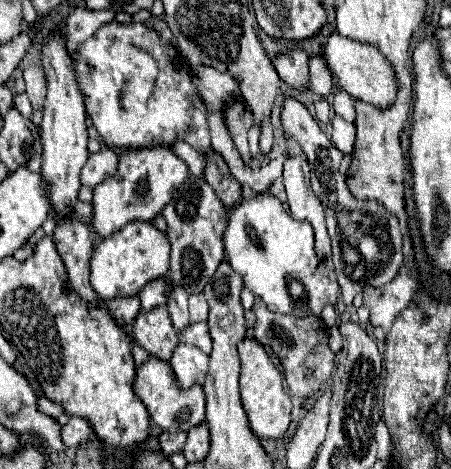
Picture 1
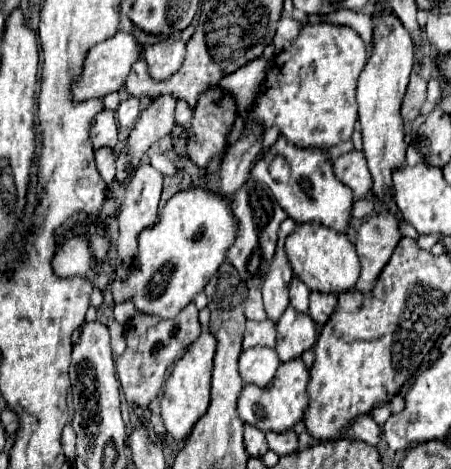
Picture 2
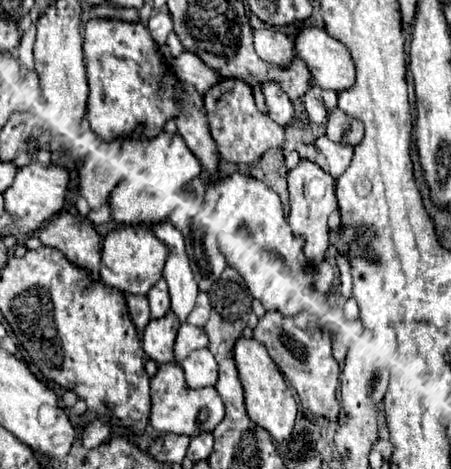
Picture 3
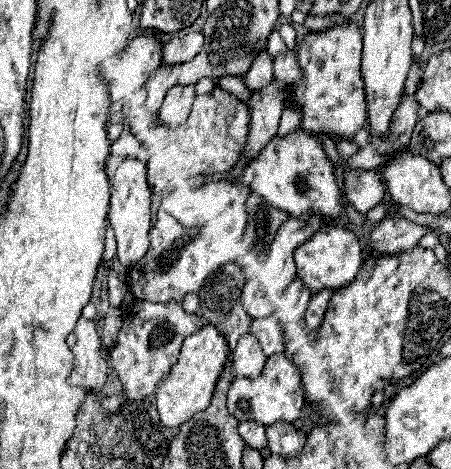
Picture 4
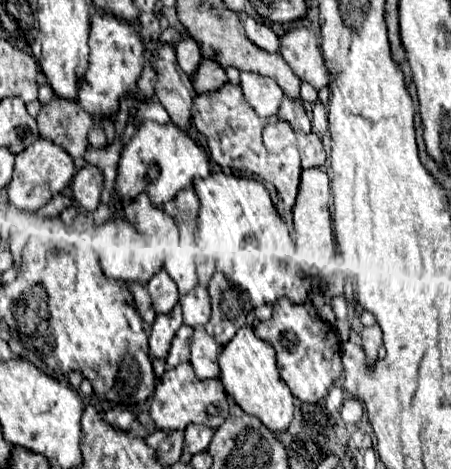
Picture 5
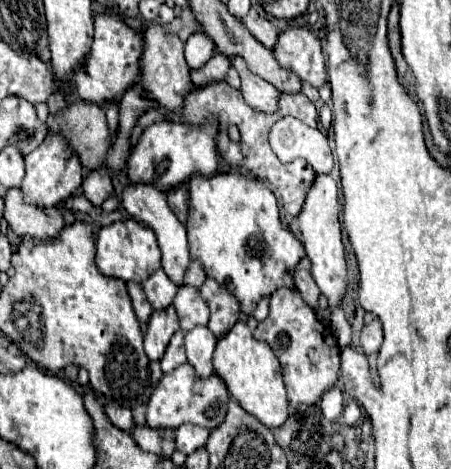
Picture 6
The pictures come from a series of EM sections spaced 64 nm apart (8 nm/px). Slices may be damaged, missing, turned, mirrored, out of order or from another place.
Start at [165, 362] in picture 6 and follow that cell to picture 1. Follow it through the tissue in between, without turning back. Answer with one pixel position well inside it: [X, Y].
[198, 336]

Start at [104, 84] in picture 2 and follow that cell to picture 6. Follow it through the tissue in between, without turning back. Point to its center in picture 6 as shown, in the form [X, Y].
[299, 48]

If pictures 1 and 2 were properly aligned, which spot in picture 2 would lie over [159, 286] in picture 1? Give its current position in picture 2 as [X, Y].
[291, 286]

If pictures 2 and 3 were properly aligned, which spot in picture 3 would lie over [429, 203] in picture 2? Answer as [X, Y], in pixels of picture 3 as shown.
[27, 208]

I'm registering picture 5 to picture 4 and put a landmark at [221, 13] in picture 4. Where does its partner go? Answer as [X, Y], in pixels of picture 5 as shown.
[227, 7]

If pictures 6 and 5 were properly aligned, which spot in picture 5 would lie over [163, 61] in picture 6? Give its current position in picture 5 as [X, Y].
[158, 60]

